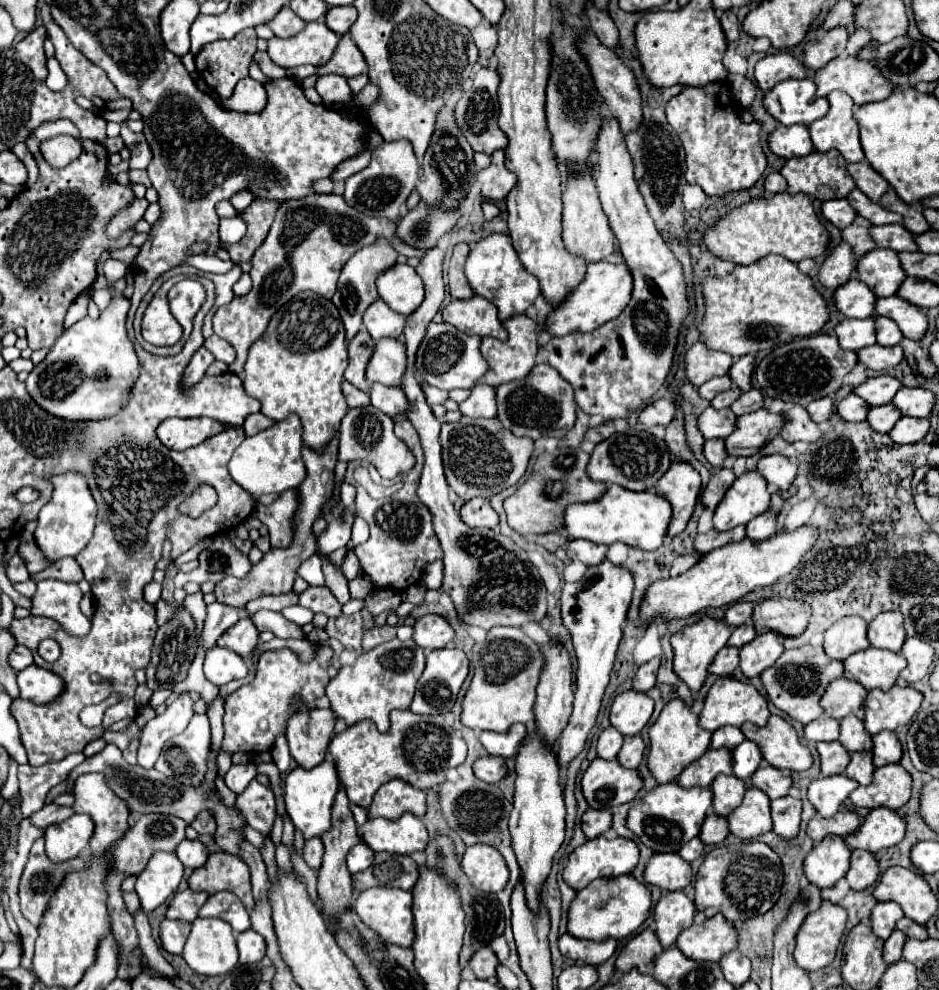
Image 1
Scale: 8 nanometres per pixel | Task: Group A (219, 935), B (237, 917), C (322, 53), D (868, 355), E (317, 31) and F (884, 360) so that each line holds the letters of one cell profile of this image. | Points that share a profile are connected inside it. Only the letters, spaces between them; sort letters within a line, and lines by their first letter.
A
B
C E
D F

